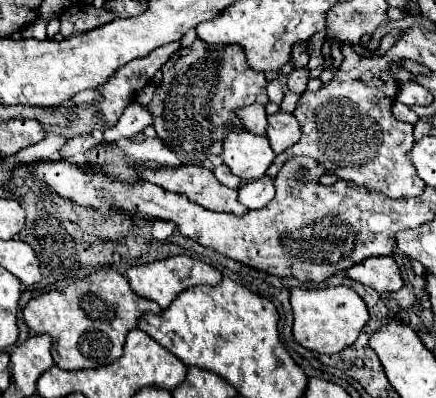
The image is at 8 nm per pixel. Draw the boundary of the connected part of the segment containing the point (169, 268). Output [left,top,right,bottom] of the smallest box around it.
[127,256,223,310]

